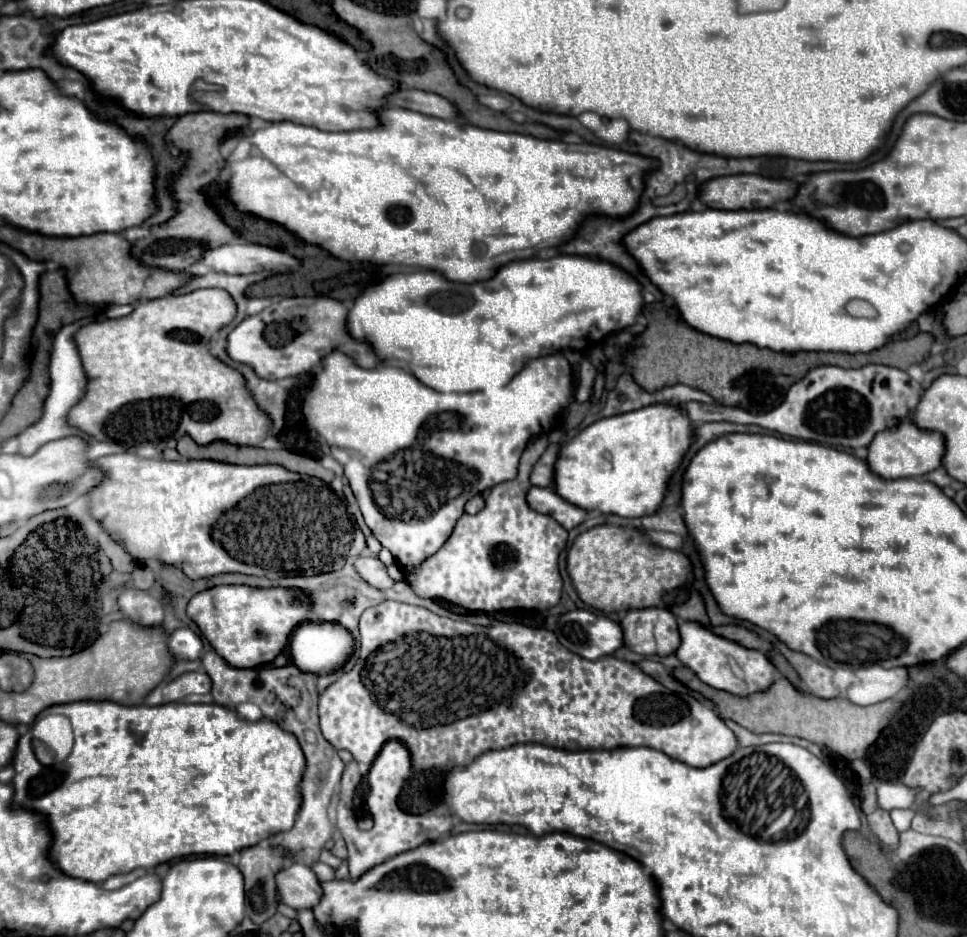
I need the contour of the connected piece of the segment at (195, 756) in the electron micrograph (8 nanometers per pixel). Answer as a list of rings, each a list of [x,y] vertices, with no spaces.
[[[79,702],[79,704],[75,704],[75,714],[74,705],[72,703],[55,705],[44,710],[37,717],[35,722],[37,722],[39,718],[45,718],[45,716],[51,716],[51,714],[67,716],[67,718],[69,718],[69,722],[71,722],[71,730],[75,732],[75,746],[71,748],[71,756],[67,756],[67,760],[65,760],[65,762],[61,762],[61,764],[43,766],[43,764],[37,760],[35,752],[33,752],[33,746],[31,746],[31,734],[25,734],[25,736],[19,740],[19,746],[17,746],[15,756],[13,756],[15,776],[13,776],[13,780],[11,780],[11,786],[13,786],[13,790],[15,790],[15,796],[13,796],[13,802],[15,802],[15,804],[19,804],[19,806],[21,806],[21,808],[25,808],[25,810],[33,810],[33,812],[37,812],[37,814],[43,814],[43,816],[47,818],[47,826],[49,826],[49,834],[51,834],[49,858],[51,858],[51,862],[53,862],[53,866],[55,866],[57,870],[61,870],[63,874],[67,874],[67,876],[71,876],[71,878],[81,878],[81,880],[87,880],[87,882],[101,884],[101,882],[105,882],[109,876],[128,873],[135,870],[135,868],[143,868],[150,871],[155,868],[157,864],[169,862],[169,860],[173,860],[173,858],[197,856],[197,854],[229,856],[229,854],[233,854],[233,852],[237,852],[237,850],[241,850],[241,848],[255,846],[255,844],[259,844],[261,840],[271,838],[271,836],[275,836],[275,834],[279,834],[279,832],[287,832],[287,830],[291,830],[291,826],[293,826],[293,822],[295,822],[295,816],[297,816],[297,810],[299,810],[299,804],[301,804],[301,798],[299,798],[299,782],[301,782],[301,774],[303,774],[303,768],[305,768],[305,756],[303,756],[303,752],[301,752],[301,748],[299,748],[299,744],[297,744],[295,736],[293,736],[293,734],[289,734],[289,732],[285,732],[285,730],[281,730],[281,728],[279,728],[275,722],[271,722],[271,720],[263,720],[263,718],[261,718],[259,722],[239,720],[239,718],[235,716],[235,712],[233,712],[233,710],[227,710],[227,708],[217,706],[217,704],[185,704],[185,702],[181,702],[181,704],[179,704],[179,702],[171,702],[171,704],[163,704],[163,706],[121,706],[121,704],[115,704],[115,702]]]

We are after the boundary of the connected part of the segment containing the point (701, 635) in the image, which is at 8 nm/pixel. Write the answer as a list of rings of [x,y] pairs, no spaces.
[[[681,622],[679,632],[681,632],[681,646],[677,648],[675,656],[683,662],[683,666],[695,670],[695,674],[699,674],[699,680],[707,682],[707,686],[725,690],[735,696],[747,696],[759,690],[769,690],[771,682],[775,682],[777,668],[759,650],[747,650],[737,642],[713,634],[711,630],[703,628],[697,622]]]

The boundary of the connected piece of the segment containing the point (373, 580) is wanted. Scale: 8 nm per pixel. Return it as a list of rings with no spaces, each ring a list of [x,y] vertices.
[[[359,556],[355,560],[355,570],[361,574],[363,580],[367,580],[375,588],[389,588],[393,586],[393,580],[387,576],[385,564],[375,556]]]

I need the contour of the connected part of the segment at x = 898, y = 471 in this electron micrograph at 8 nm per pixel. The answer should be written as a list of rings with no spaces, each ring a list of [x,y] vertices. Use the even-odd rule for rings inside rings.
[[[903,420],[899,426],[891,430],[883,430],[875,434],[867,448],[867,466],[873,474],[885,478],[885,480],[895,480],[895,478],[911,478],[911,476],[923,476],[935,468],[941,466],[943,458],[943,438],[939,432],[929,432],[917,428],[913,422]]]

